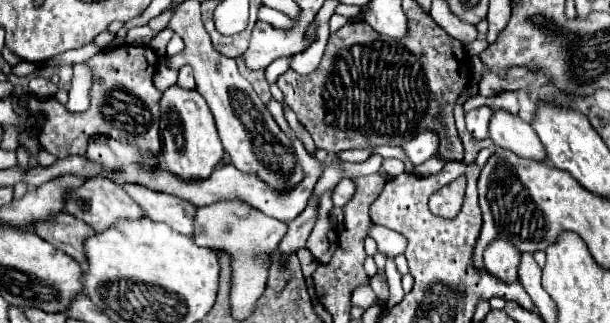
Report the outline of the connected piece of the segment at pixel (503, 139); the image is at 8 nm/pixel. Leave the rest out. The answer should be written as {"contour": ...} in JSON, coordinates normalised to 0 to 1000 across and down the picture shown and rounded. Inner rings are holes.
{"contour":[[[826,337],[810,344],[810,356],[803,368],[803,430],[816,455],[836,461],[852,486],[879,492],[879,498],[895,492],[895,467],[892,467],[882,418],[869,393],[869,381],[856,375],[849,356],[839,356]]]}

